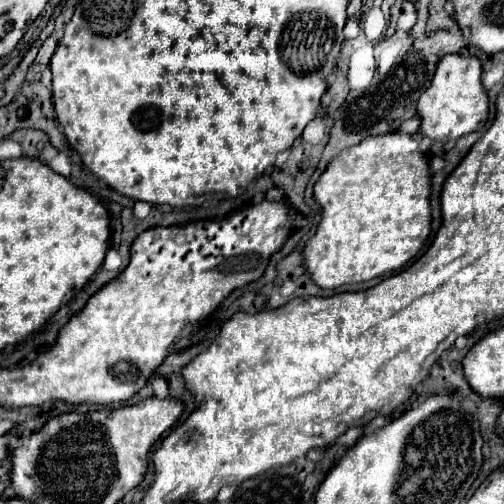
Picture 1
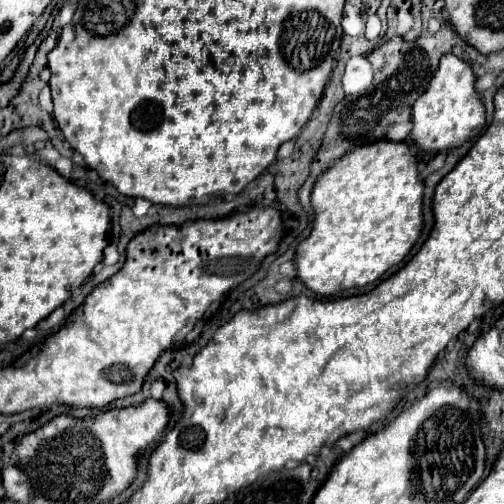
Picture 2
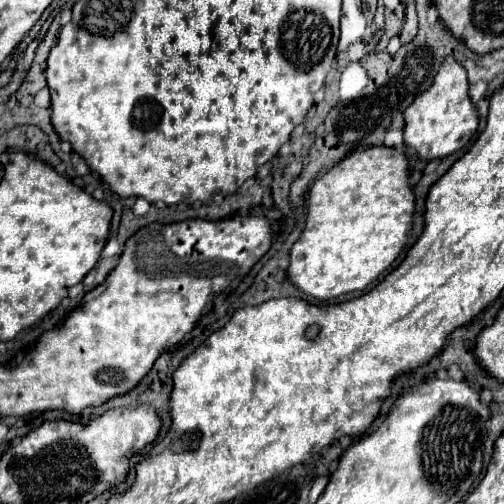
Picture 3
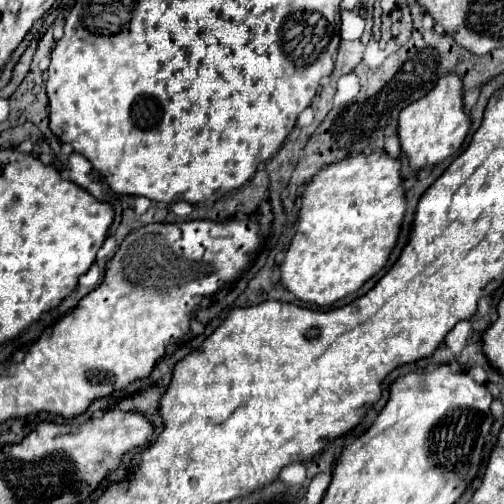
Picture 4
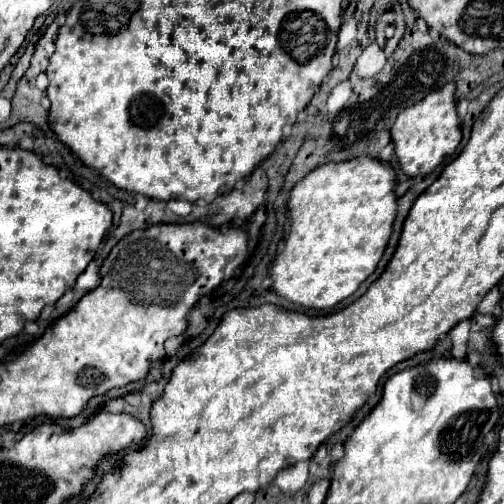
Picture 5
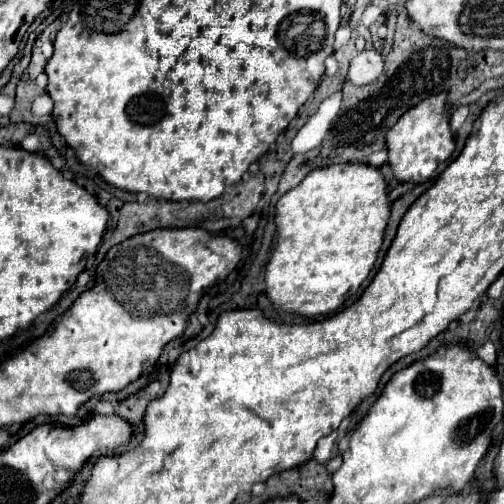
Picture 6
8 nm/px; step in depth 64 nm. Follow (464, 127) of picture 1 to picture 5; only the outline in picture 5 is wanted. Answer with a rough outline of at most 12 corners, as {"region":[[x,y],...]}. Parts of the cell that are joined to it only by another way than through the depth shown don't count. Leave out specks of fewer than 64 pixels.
{"region":[[456,84],[400,112],[392,142],[408,176],[462,140]]}

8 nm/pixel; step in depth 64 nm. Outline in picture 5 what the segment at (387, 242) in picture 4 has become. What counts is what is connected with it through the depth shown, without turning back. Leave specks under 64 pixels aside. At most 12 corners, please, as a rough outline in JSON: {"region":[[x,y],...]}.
{"region":[[374,156],[290,192],[272,290],[330,310],[376,270],[398,212]]}

